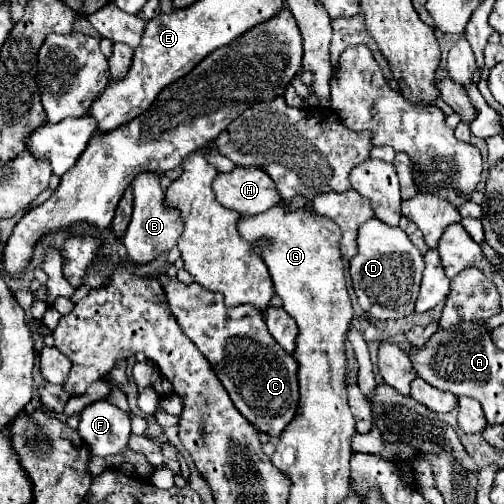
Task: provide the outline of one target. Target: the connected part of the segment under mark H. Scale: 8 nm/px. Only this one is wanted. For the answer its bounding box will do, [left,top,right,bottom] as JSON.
[213,166,281,214]

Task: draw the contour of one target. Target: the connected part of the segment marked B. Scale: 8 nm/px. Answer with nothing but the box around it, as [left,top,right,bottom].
[123,172,183,266]

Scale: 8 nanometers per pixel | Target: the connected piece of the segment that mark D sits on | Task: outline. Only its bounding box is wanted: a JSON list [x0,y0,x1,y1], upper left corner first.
[349,218,425,320]

